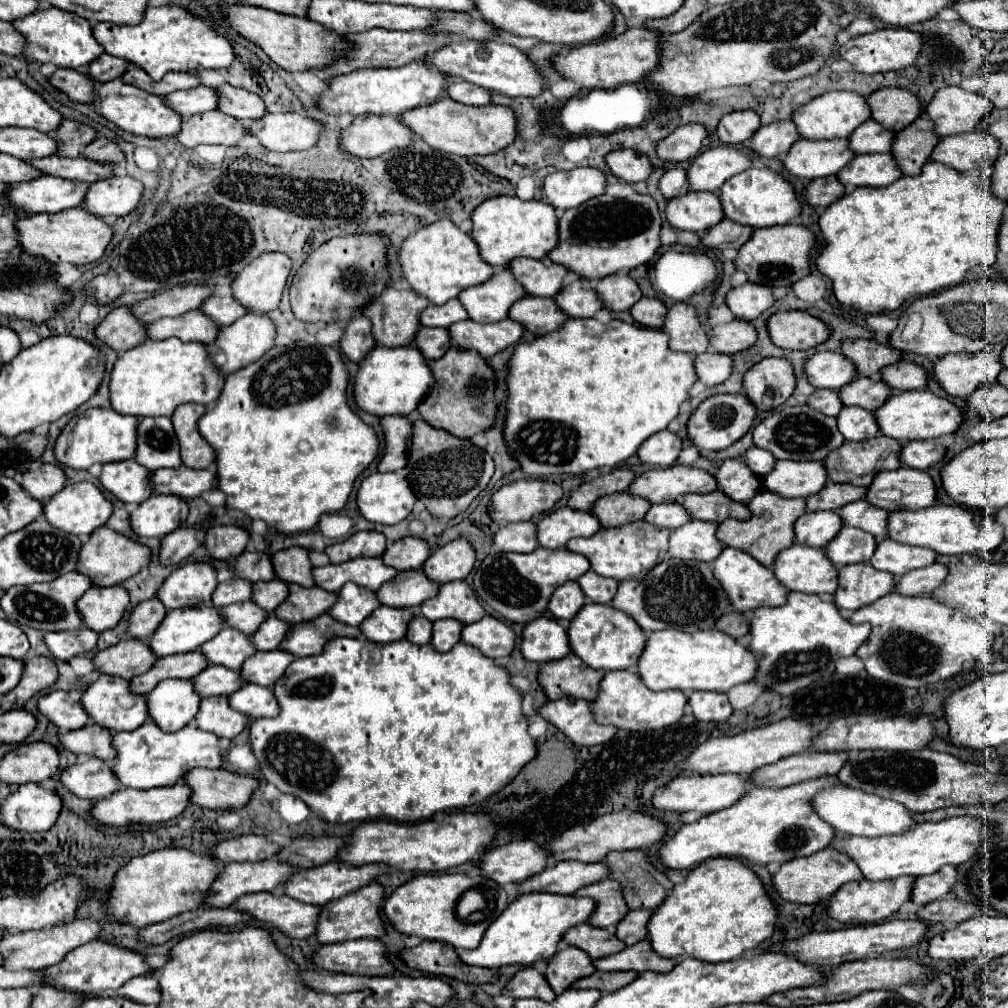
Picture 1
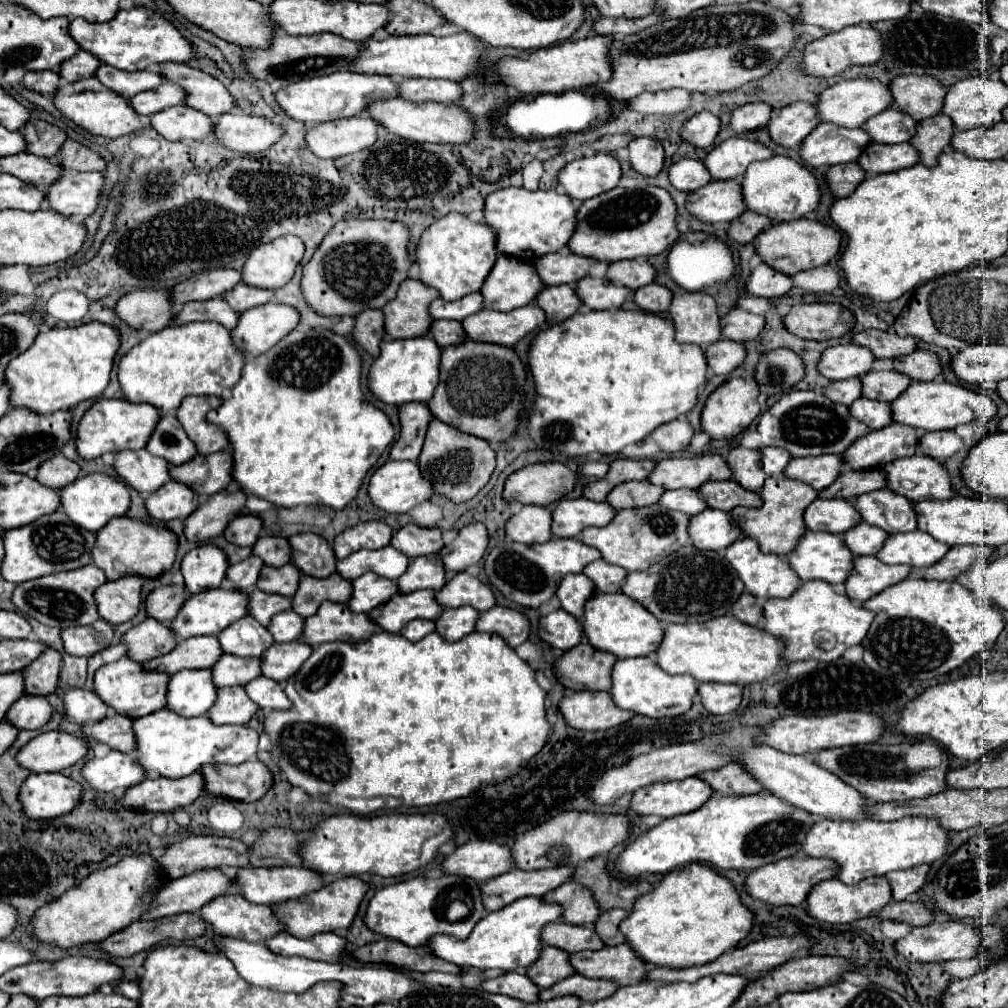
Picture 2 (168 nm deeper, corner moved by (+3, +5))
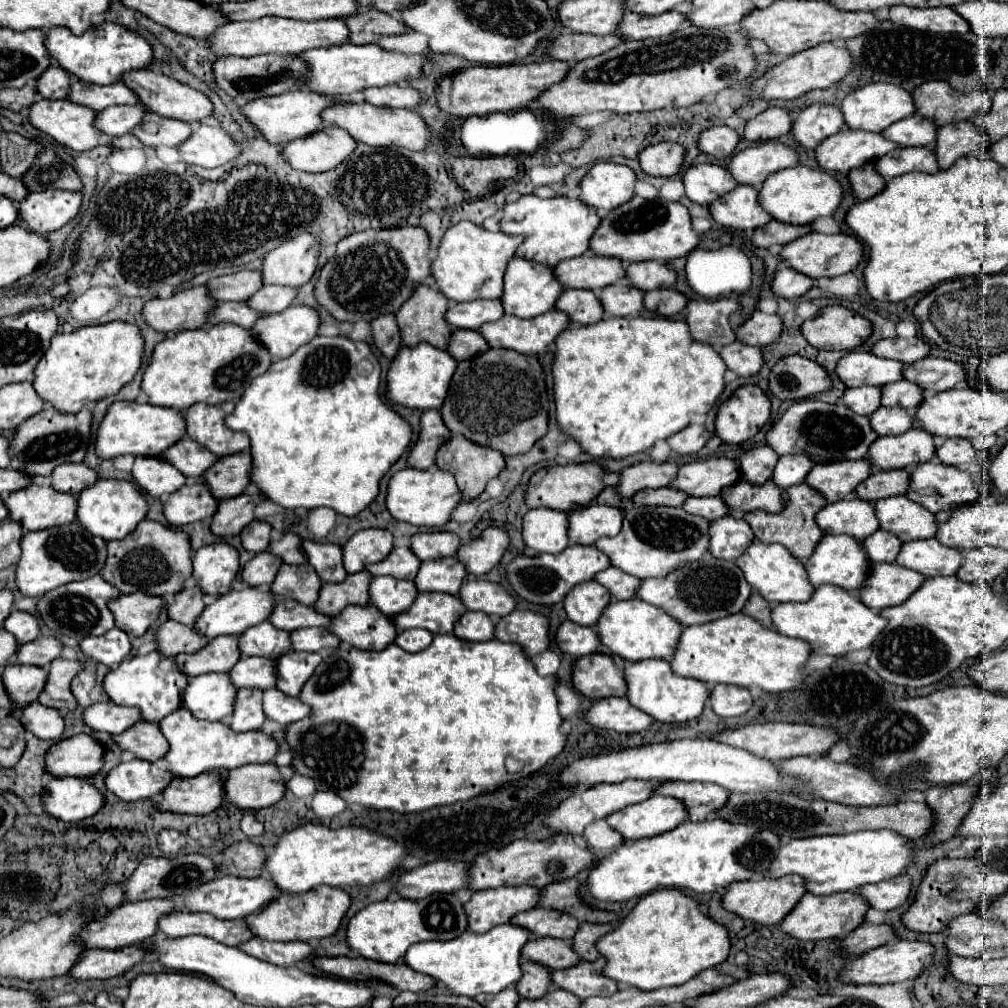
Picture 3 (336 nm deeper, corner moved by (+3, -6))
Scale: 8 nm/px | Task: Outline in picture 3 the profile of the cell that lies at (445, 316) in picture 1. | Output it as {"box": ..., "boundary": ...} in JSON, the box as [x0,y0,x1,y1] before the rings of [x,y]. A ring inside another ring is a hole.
{"box":[445,298,505,330],"boundary":[[[501,298],[497,300],[471,300],[465,304],[451,304],[445,318],[453,328],[479,330],[481,324],[495,322],[505,314]]]}

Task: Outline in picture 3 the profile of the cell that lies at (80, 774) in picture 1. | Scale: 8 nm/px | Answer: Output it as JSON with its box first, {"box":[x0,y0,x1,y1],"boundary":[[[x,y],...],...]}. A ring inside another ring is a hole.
{"box":[105,760,173,800],"boundary":[[[131,760],[115,766],[105,778],[107,790],[121,800],[143,800],[161,794],[173,776],[167,768],[161,768],[147,760]]]}

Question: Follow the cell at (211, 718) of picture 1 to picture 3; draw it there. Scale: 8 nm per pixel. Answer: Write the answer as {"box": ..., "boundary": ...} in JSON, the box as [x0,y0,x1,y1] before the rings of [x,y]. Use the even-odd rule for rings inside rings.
{"box":[229,688,265,732],"boundary":[[[241,688],[237,692],[237,702],[233,716],[229,718],[229,726],[235,732],[245,732],[245,730],[259,730],[265,722],[265,712],[263,712],[263,690],[259,688]]]}

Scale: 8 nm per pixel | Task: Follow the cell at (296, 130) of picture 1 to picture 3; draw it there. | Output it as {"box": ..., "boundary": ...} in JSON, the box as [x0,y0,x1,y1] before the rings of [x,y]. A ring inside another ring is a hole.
{"box":[177,124,239,168],"boundary":[[[201,124],[189,140],[177,146],[181,162],[195,164],[203,168],[217,168],[239,154],[239,144],[219,126]]]}

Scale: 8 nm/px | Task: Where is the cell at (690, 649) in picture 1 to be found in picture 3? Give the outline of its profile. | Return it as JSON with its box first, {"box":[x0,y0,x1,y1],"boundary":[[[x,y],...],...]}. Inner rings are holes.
{"box":[671,612,811,692],"boundary":[[[737,612],[735,616],[725,616],[725,620],[713,620],[713,624],[697,624],[689,626],[683,630],[679,638],[679,646],[675,650],[675,656],[671,660],[671,668],[675,674],[685,676],[685,678],[697,678],[703,682],[713,684],[735,684],[735,686],[759,686],[765,692],[785,692],[785,690],[795,690],[803,680],[805,672],[803,666],[811,656],[811,648],[805,640],[797,638],[787,638],[781,636],[779,632],[765,628],[761,622],[755,618]]]}

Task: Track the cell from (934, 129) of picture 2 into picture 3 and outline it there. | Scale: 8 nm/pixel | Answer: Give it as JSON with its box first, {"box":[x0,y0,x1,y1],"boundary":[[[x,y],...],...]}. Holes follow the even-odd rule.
{"box":[935,120,991,170],"boundary":[[[971,120],[947,124],[939,128],[935,142],[939,168],[947,170],[957,158],[983,152],[989,146],[991,146],[989,136],[981,128],[977,128],[977,124],[973,124]]]}

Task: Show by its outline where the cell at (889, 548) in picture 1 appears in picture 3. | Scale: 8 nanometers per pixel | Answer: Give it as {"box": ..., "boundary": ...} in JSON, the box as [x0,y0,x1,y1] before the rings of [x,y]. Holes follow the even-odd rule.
{"box":[897,538,963,576],"boundary":[[[937,538],[905,542],[897,564],[917,570],[925,576],[951,576],[963,564],[963,552],[957,548],[945,548]]]}

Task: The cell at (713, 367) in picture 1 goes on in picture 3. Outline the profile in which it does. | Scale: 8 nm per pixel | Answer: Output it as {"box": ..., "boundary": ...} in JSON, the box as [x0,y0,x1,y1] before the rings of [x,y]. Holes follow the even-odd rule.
{"box":[721,340,763,376],"boundary":[[[739,340],[721,348],[721,358],[727,364],[729,370],[733,370],[737,376],[753,376],[763,366],[763,354],[755,346],[741,344]]]}

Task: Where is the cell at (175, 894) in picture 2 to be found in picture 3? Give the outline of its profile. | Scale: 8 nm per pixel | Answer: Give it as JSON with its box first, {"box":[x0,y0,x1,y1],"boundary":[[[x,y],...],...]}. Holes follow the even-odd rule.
{"box":[79,900,175,948],"boundary":[[[143,900],[143,902],[125,902],[121,906],[117,906],[113,912],[109,912],[103,918],[91,920],[89,924],[85,924],[85,928],[79,932],[79,940],[85,948],[123,948],[123,946],[131,946],[131,944],[141,944],[141,940],[151,938],[157,932],[157,920],[167,914],[173,912],[175,906],[171,904],[171,900]]]}

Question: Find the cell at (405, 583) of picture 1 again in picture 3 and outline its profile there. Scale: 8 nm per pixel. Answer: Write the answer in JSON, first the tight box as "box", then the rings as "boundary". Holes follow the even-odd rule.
{"box":[415,558,467,594],"boundary":[[[439,558],[421,562],[415,584],[419,592],[457,594],[465,578],[467,578],[465,564],[461,564],[457,558]]]}

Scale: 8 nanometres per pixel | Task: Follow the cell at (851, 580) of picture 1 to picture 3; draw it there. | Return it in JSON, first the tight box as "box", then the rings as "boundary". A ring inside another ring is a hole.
{"box":[859,564,925,610],"boundary":[[[873,564],[869,578],[859,588],[859,598],[873,610],[883,610],[905,602],[921,584],[925,576],[899,564]]]}

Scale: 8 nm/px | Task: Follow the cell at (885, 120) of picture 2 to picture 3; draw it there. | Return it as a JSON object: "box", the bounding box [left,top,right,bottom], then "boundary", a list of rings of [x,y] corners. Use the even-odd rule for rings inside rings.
{"box":[883,116,937,146],"boundary":[[[909,116],[883,130],[883,136],[901,146],[929,146],[937,138],[937,126],[923,116]]]}

